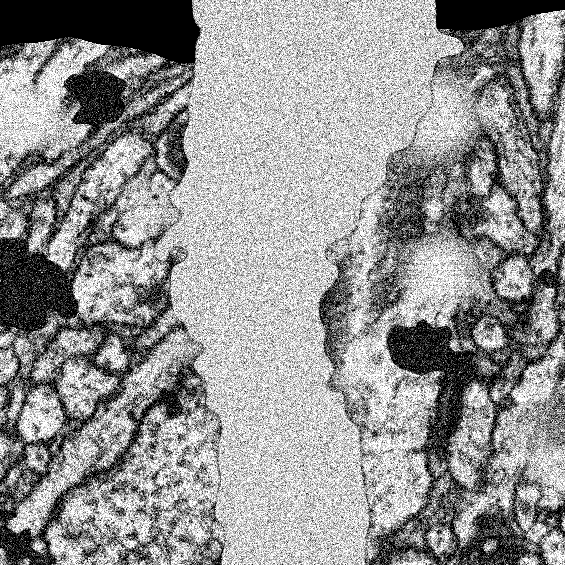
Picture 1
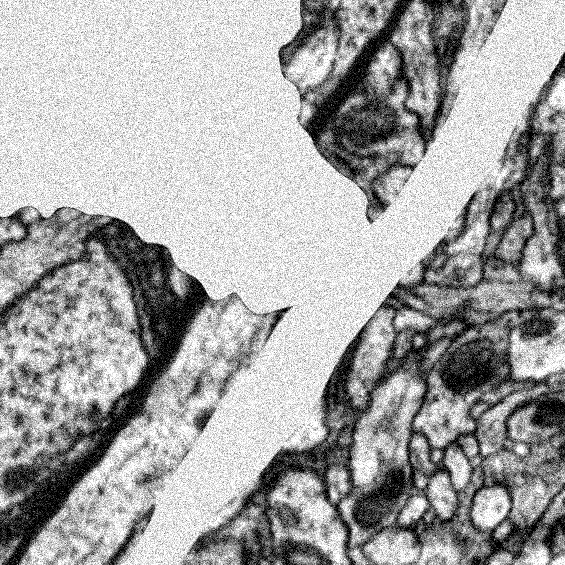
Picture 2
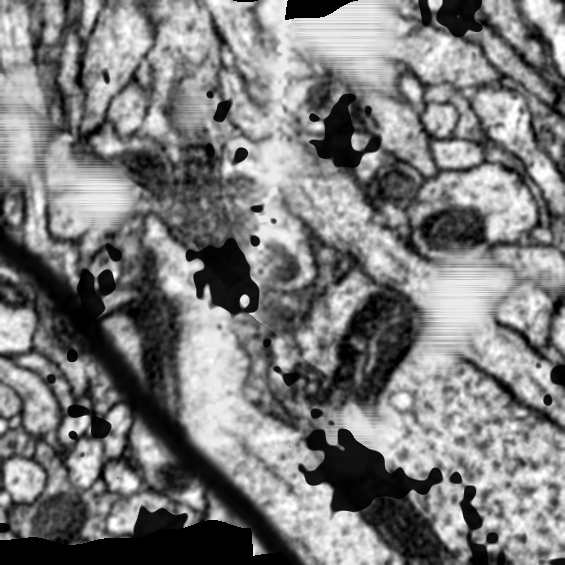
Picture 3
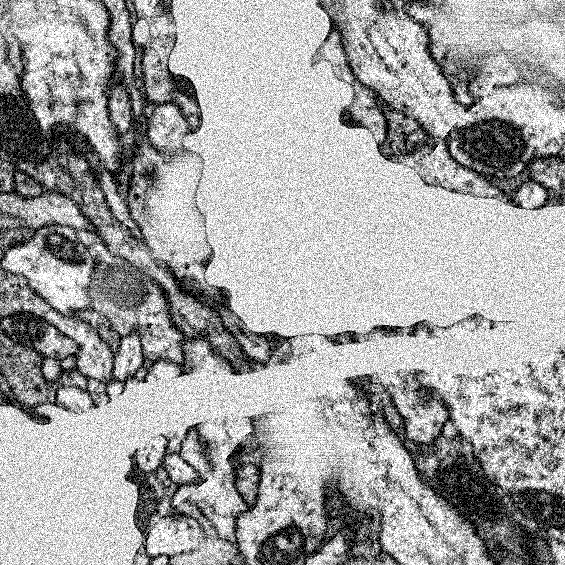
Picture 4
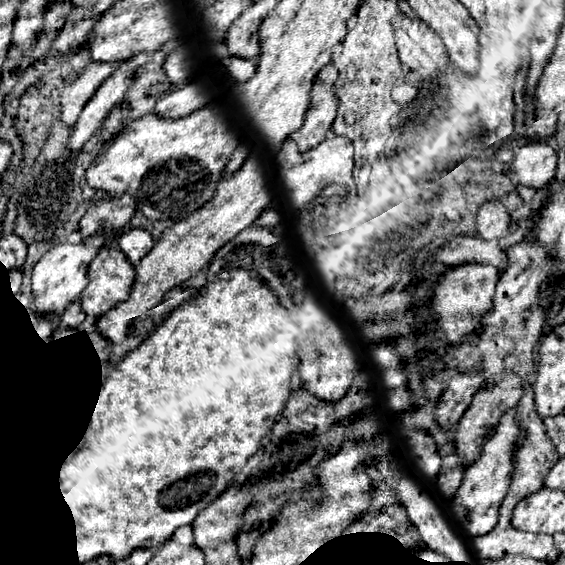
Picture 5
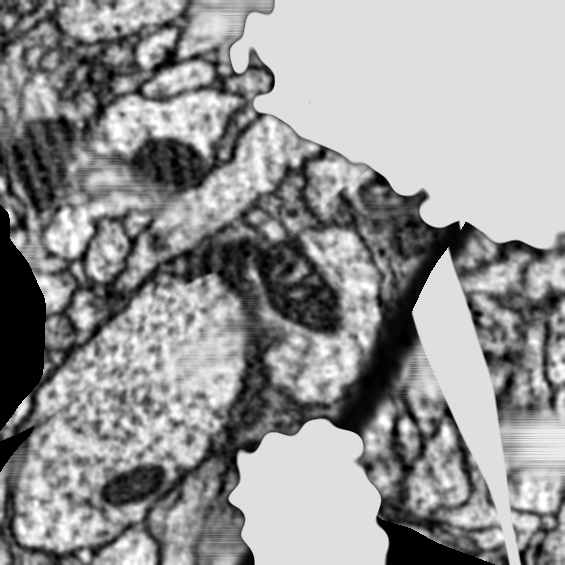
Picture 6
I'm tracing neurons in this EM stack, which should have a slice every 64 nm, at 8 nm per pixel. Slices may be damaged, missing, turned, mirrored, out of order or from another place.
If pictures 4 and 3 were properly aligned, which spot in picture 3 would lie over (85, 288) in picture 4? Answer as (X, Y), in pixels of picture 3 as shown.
(38, 334)

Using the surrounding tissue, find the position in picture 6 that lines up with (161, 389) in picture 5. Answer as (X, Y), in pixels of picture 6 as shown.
(134, 363)

